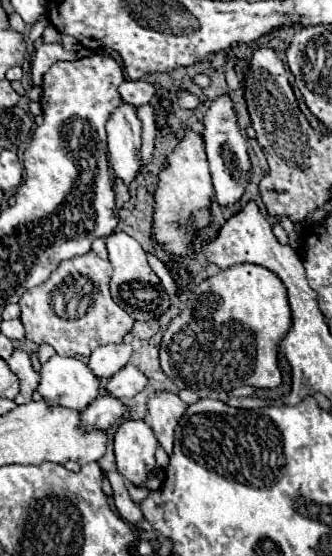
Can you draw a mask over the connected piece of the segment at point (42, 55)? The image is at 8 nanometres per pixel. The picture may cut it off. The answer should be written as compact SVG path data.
M53 43L53 45L41 45L35 51L35 59L33 59L33 85L41 85L41 79L45 75L45 71L55 63L55 61L75 61L77 53L63 49L61 43Z

